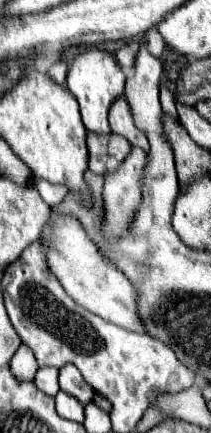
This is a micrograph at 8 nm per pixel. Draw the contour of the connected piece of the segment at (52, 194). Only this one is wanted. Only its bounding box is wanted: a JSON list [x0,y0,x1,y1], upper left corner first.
[36,180,67,207]

